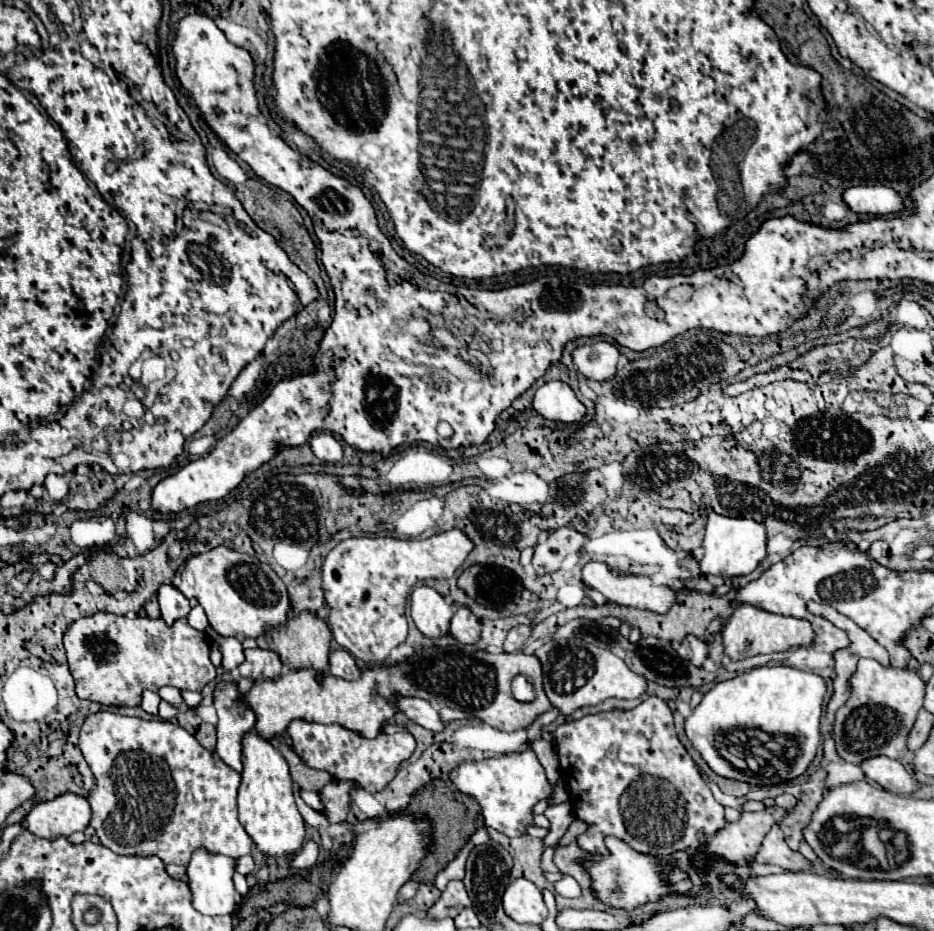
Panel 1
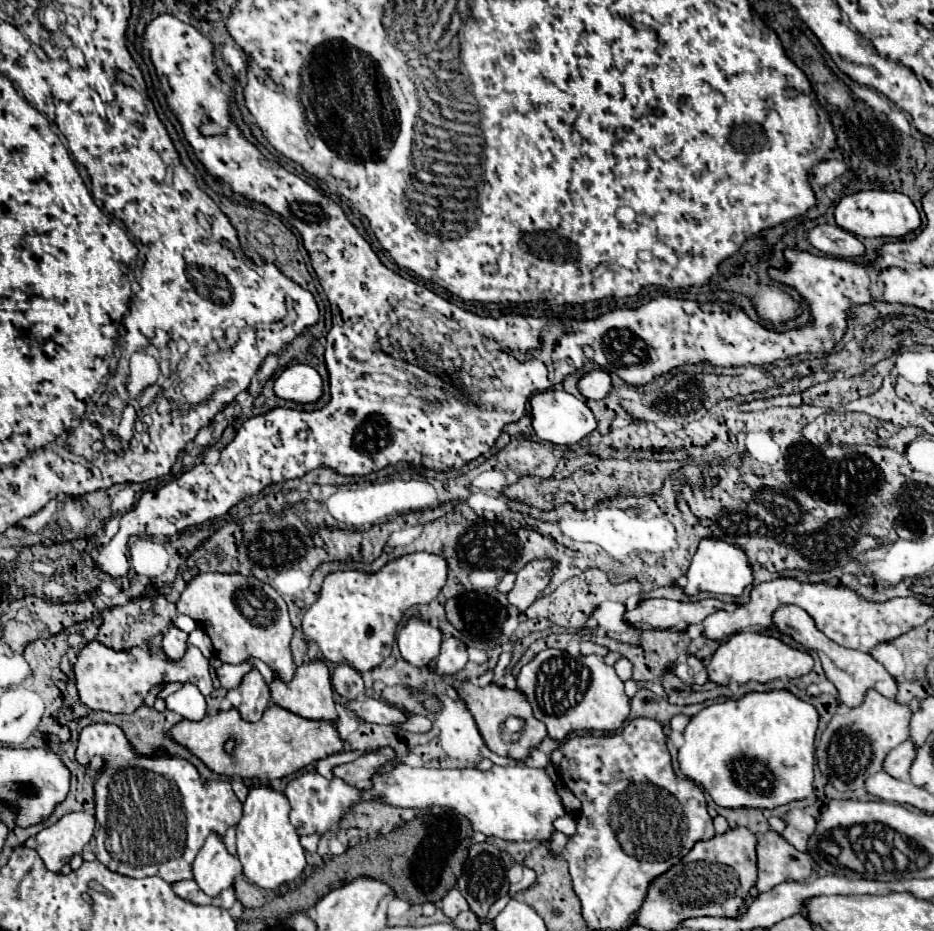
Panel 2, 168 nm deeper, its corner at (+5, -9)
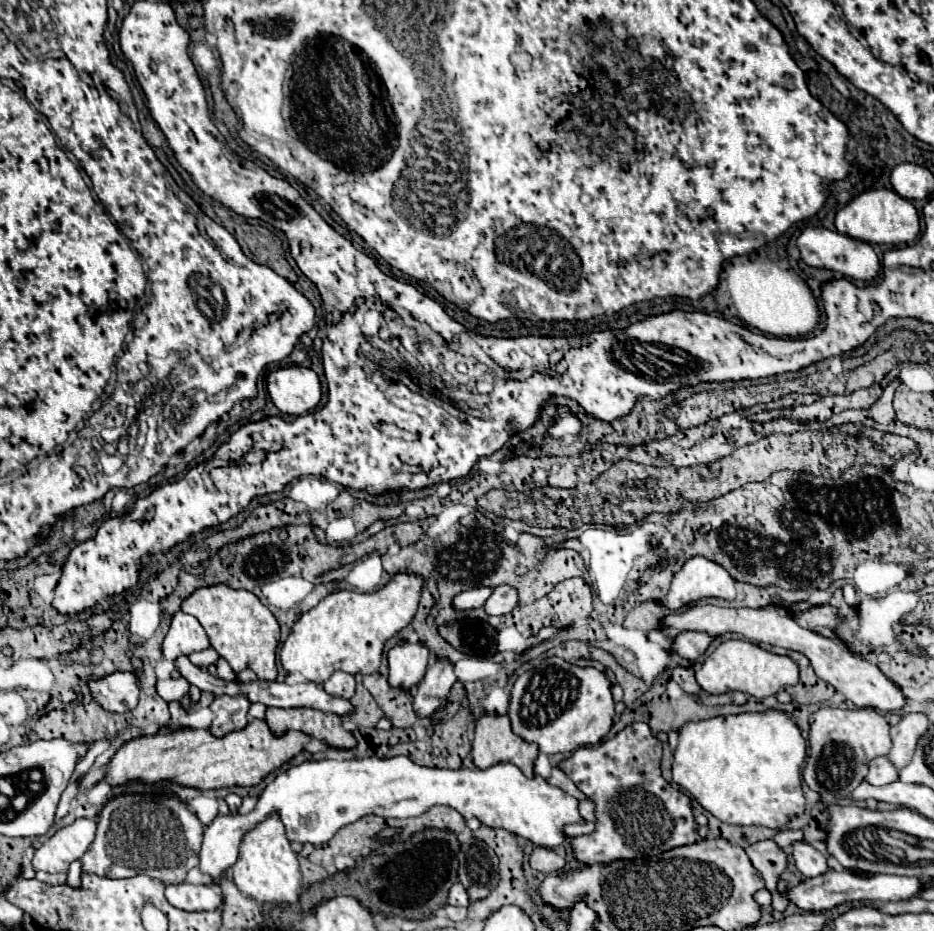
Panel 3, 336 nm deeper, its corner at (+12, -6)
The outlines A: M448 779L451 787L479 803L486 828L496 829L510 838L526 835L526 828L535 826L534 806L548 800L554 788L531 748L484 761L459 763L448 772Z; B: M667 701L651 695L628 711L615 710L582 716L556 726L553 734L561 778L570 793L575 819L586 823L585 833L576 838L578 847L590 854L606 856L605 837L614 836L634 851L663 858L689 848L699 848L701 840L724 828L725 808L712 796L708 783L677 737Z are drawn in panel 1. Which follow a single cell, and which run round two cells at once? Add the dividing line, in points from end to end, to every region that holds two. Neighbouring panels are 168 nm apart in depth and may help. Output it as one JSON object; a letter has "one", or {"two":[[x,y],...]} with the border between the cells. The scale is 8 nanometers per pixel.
{"A":"one","B":"one"}

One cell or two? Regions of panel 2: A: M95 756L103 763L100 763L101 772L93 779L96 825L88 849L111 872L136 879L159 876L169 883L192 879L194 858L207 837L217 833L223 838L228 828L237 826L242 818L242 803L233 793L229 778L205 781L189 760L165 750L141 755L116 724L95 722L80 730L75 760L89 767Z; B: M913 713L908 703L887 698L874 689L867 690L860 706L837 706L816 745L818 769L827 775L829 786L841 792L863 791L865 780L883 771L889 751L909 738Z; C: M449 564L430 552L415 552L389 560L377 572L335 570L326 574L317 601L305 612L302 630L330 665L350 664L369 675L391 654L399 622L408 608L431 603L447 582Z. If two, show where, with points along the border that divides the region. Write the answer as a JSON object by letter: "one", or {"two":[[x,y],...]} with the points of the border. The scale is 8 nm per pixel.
{"A":"one","B":"one","C":"one"}

